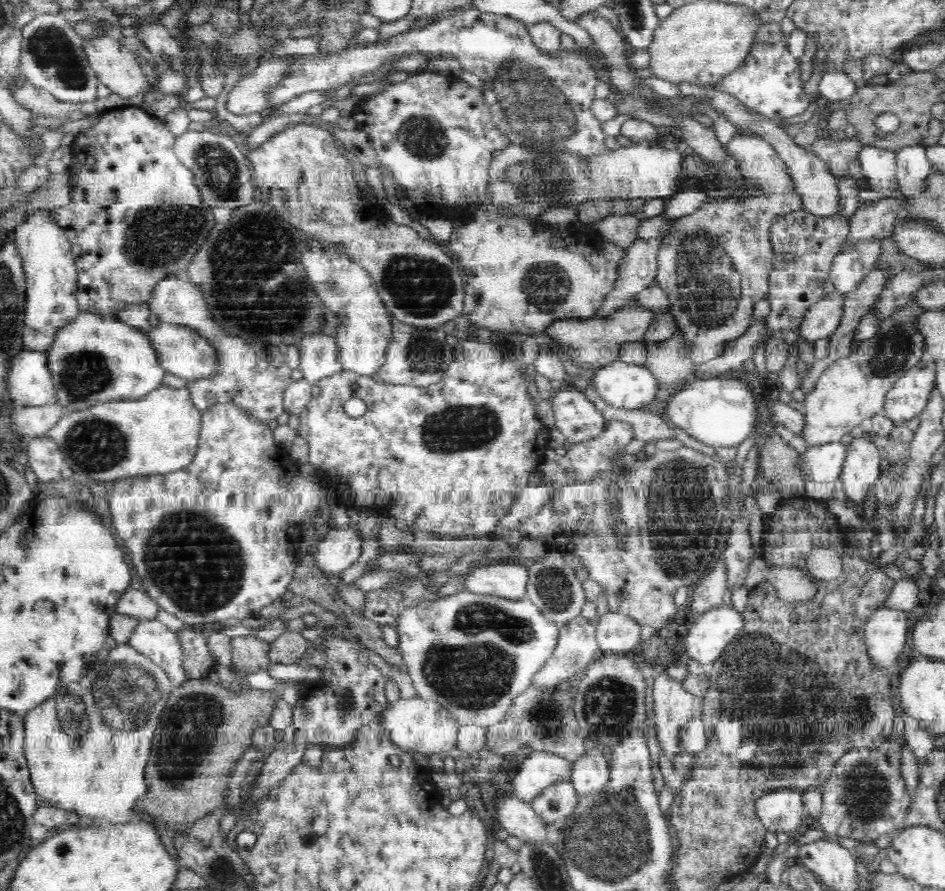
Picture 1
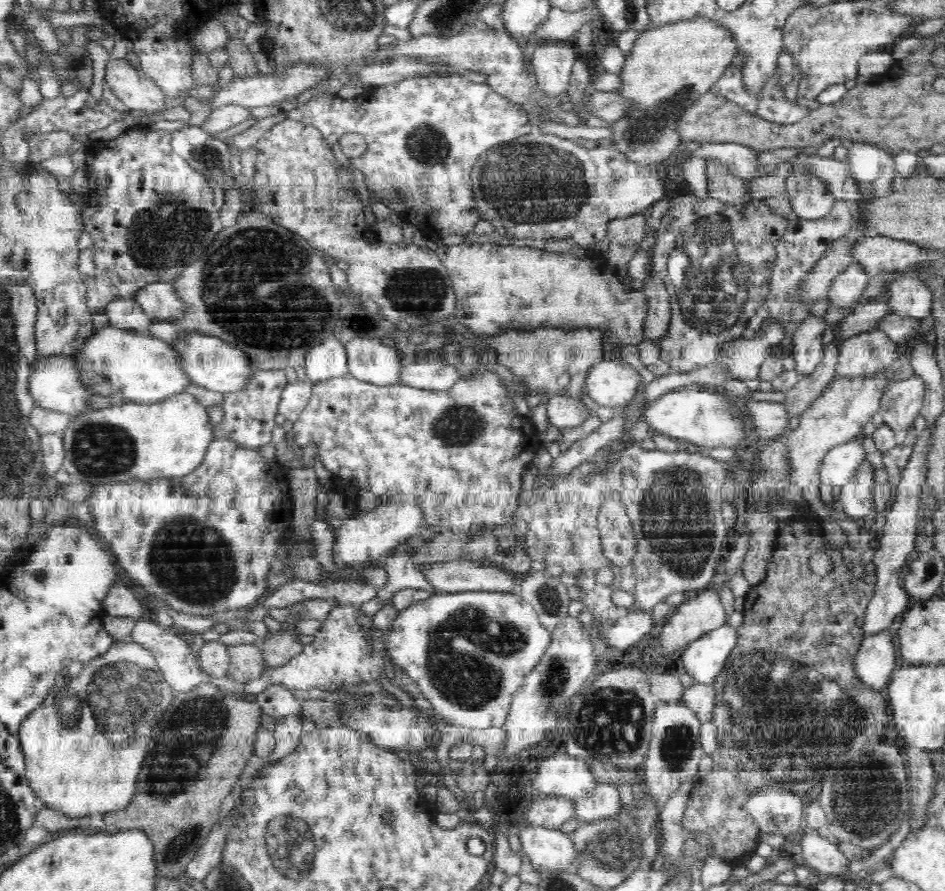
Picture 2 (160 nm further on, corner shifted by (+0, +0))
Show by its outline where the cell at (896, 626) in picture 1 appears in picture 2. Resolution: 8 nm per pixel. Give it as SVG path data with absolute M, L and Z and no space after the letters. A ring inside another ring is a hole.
M889 628L864 637L853 660L856 676L866 686L881 691L896 668L896 655Z

